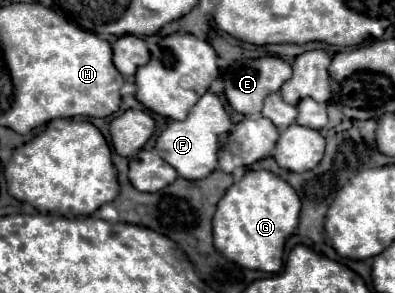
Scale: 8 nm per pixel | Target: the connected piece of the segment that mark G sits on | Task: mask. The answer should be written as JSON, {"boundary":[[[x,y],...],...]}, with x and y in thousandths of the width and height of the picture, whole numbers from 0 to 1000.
{"boundary":[[[628,580],[618,608],[587,628],[552,689],[537,751],[542,840],[582,894],[613,915],[699,935],[719,908],[719,833],[754,778],[759,703],[754,662],[724,614],[678,580]]]}

